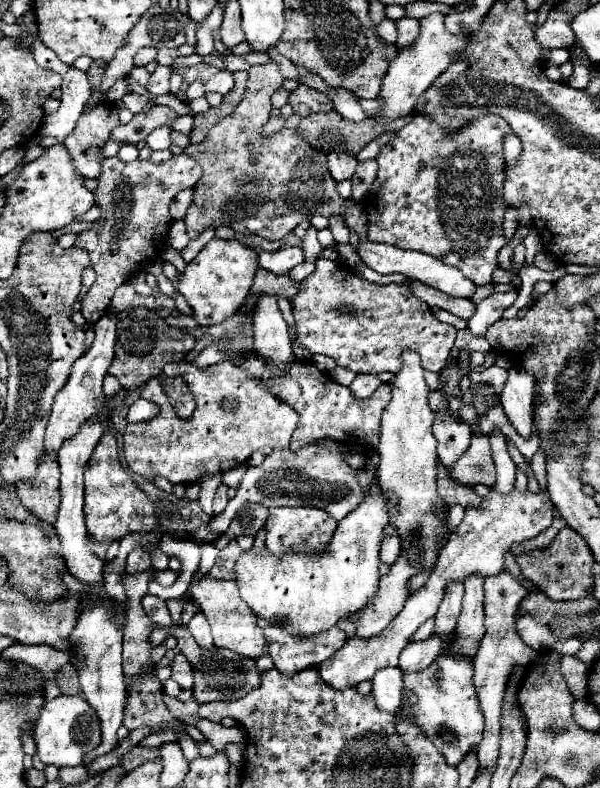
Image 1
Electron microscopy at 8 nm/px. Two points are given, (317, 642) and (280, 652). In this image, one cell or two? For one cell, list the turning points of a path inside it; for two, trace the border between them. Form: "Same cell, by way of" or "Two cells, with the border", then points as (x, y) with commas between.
Same cell, by way of (298, 649)

